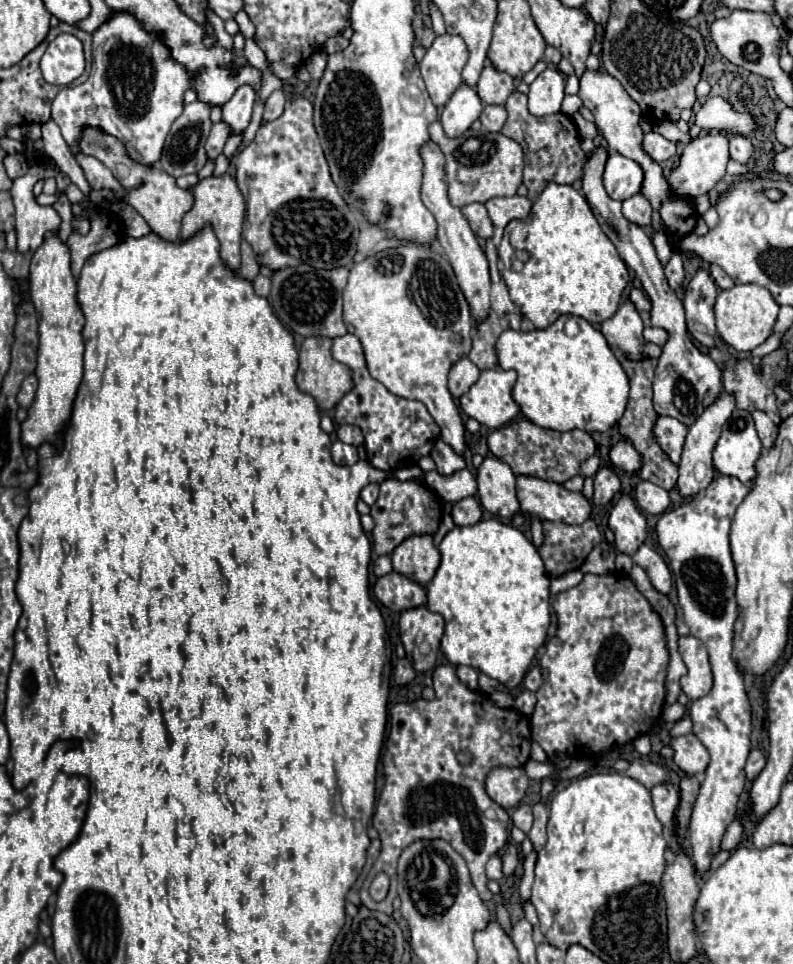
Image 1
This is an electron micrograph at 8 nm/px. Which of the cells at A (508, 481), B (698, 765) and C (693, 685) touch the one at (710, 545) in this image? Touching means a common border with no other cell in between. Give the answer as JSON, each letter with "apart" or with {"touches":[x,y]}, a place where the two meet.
{"A":"apart","B":{"touches":[705,748]},"C":{"touches":[709,664]}}

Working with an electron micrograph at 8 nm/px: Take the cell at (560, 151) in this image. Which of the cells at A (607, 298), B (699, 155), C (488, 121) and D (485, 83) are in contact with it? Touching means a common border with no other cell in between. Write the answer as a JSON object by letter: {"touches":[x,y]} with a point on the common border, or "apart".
{"A":{"touches":[554,182]},"B":"apart","C":{"touches":[506,113]},"D":{"touches":[508,96]}}

